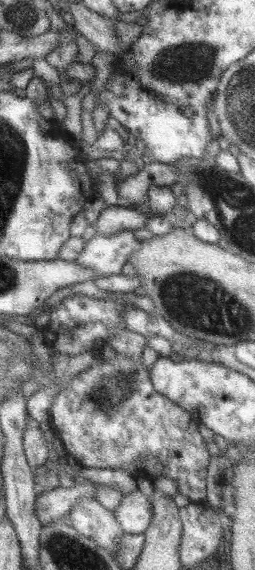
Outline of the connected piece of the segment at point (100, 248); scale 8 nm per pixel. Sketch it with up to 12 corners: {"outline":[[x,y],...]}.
{"outline":[[133,230],[95,233],[74,263],[99,276],[119,274],[139,248]]}

